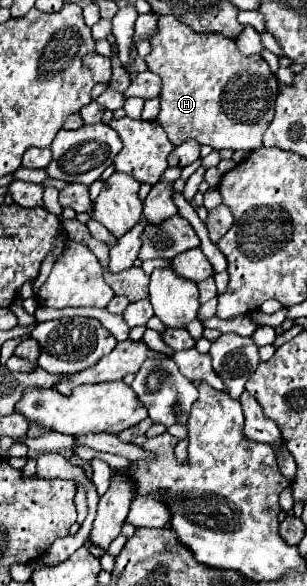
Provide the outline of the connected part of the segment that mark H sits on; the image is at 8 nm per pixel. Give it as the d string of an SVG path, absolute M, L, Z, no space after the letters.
M160 16L158 34L150 38L152 52L146 58L150 72L162 78L162 94L160 94L160 114L158 124L166 130L168 140L174 146L194 138L200 144L208 144L214 150L230 148L230 150L258 150L262 146L262 134L274 118L274 98L278 94L278 82L262 60L260 54L242 56L234 44L222 34L212 32L194 32L190 26L182 24L176 16Z

